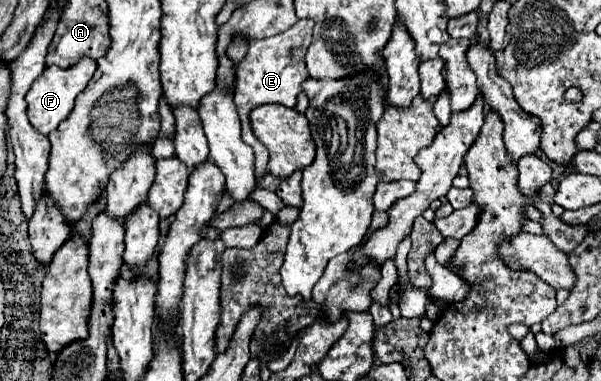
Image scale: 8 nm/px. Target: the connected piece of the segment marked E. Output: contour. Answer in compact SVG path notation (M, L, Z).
M299 19L291 29L283 31L283 33L277 33L277 35L265 37L265 39L251 39L247 55L237 65L233 103L235 103L235 109L237 109L241 125L243 125L243 141L247 145L251 145L255 151L257 179L263 177L267 171L267 149L257 139L253 139L253 131L249 125L249 113L251 113L251 109L255 109L263 103L283 103L287 107L295 107L297 95L301 93L301 83L309 77L303 57L311 43L311 31L313 31L313 21Z

